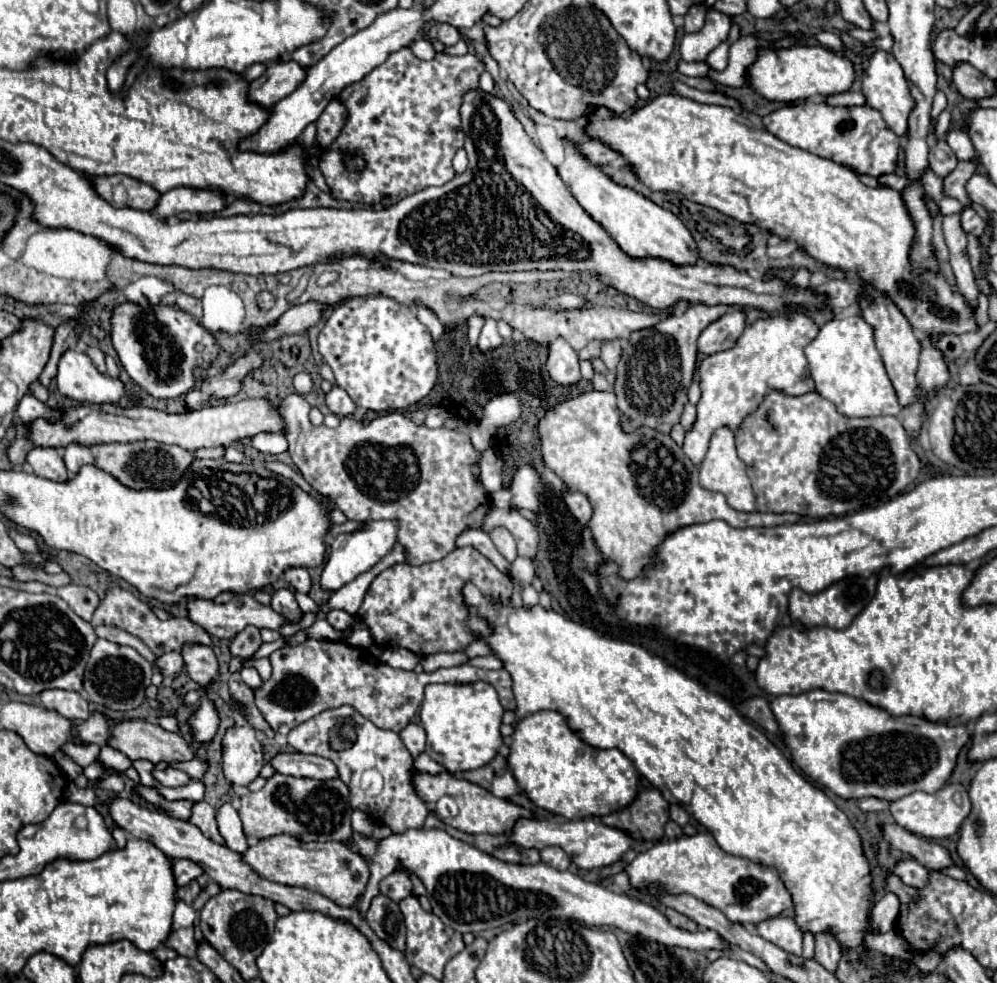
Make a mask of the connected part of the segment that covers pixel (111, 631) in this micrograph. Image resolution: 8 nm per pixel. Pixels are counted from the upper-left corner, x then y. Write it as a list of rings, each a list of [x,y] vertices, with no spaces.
[[[95,627],[95,633],[97,633],[97,637],[103,637],[103,639],[109,639],[109,641],[113,641],[113,643],[117,643],[117,645],[129,645],[129,647],[133,647],[135,651],[139,651],[149,663],[155,663],[157,661],[157,657],[153,655],[153,651],[149,651],[149,647],[141,641],[141,639],[137,639],[135,635],[131,635],[131,633],[127,633],[127,631],[123,631],[123,629],[117,629],[117,627]]]

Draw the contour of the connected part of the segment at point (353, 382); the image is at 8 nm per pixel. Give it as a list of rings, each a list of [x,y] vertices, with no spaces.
[[[363,295],[353,297],[333,309],[331,317],[325,321],[319,337],[319,353],[323,361],[333,369],[335,381],[341,389],[349,393],[355,405],[369,411],[405,411],[425,399],[437,383],[437,351],[429,329],[417,319],[415,311],[407,305],[397,303],[385,295]]]

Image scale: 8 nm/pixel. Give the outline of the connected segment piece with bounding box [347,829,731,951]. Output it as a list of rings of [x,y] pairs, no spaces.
[[[407,829],[403,833],[391,833],[385,839],[373,839],[361,833],[353,833],[353,837],[347,841],[347,847],[355,853],[359,853],[365,859],[369,870],[371,871],[370,880],[367,883],[365,893],[362,896],[362,903],[359,911],[365,917],[372,899],[380,894],[379,884],[383,877],[387,877],[397,869],[403,871],[411,871],[415,873],[425,889],[427,889],[427,899],[433,907],[433,913],[449,927],[453,927],[459,933],[477,933],[477,931],[485,931],[485,929],[493,929],[493,927],[501,927],[505,923],[523,919],[523,917],[567,917],[567,919],[575,919],[585,923],[587,927],[617,927],[625,933],[631,935],[643,935],[647,939],[659,941],[667,947],[683,947],[683,949],[691,949],[691,951],[707,951],[707,949],[717,949],[717,951],[729,951],[729,941],[723,939],[717,931],[713,929],[699,929],[695,933],[673,927],[669,923],[669,919],[653,905],[633,899],[629,895],[619,895],[613,893],[609,889],[605,889],[599,883],[589,883],[569,871],[557,871],[553,867],[549,867],[547,863],[535,863],[535,865],[519,865],[519,863],[507,863],[507,861],[499,861],[493,855],[479,851],[477,847],[459,841],[455,837],[451,837],[449,833],[445,833],[443,829]]]

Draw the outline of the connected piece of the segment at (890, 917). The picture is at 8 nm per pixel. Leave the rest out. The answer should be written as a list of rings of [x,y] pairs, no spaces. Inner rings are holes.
[[[883,893],[881,899],[873,905],[869,917],[869,931],[871,933],[887,933],[895,927],[899,915],[899,899],[893,893]]]

